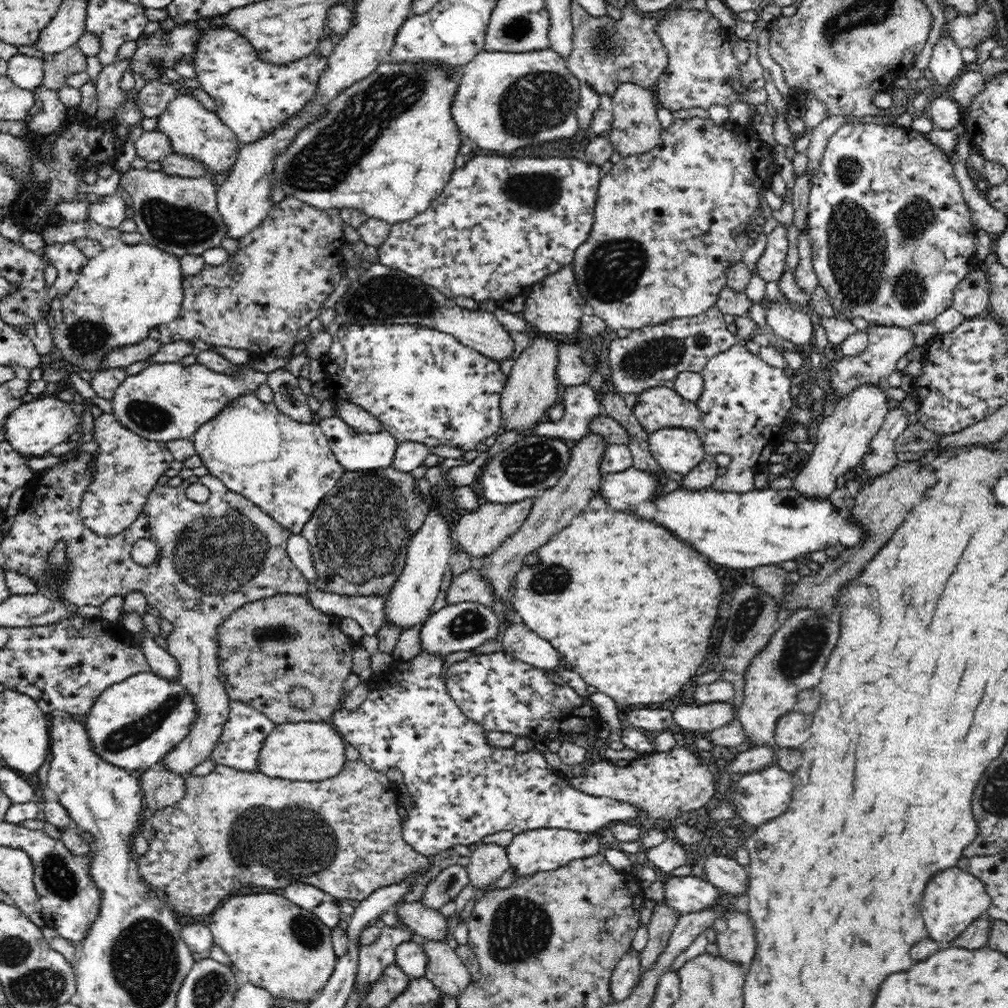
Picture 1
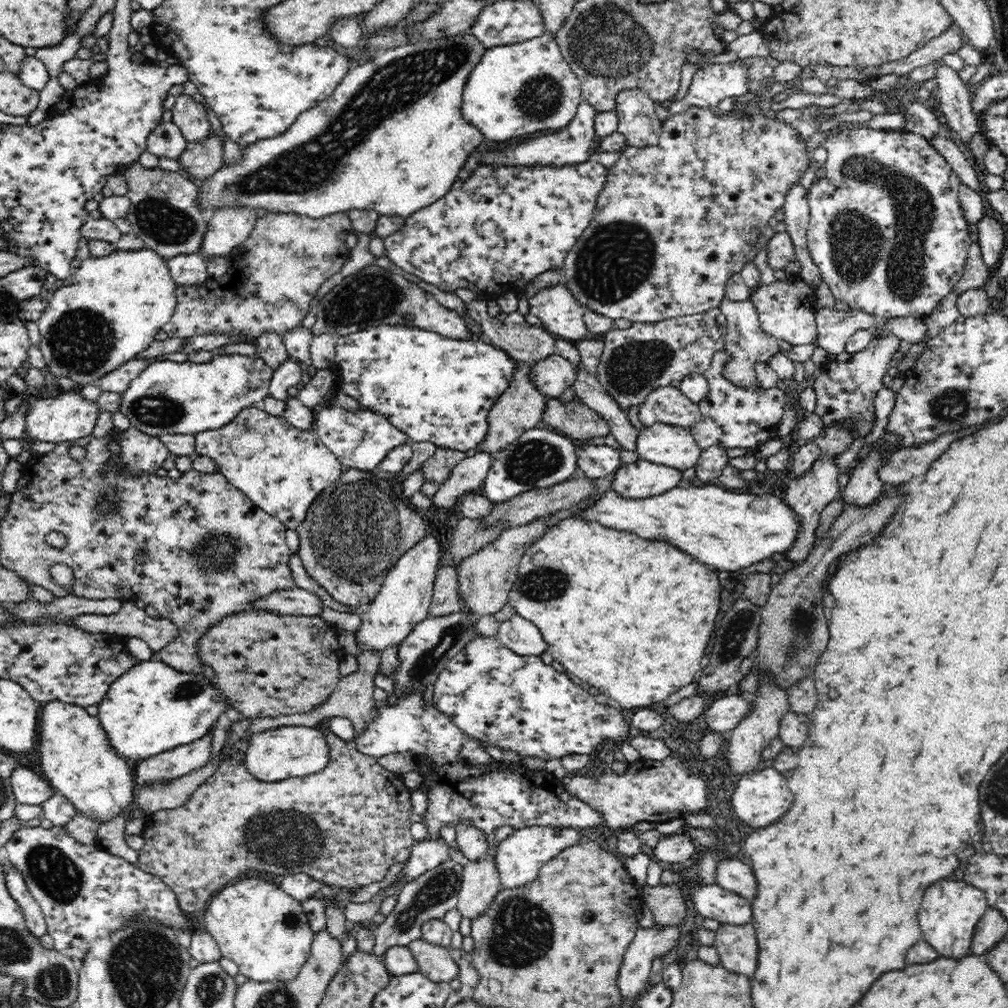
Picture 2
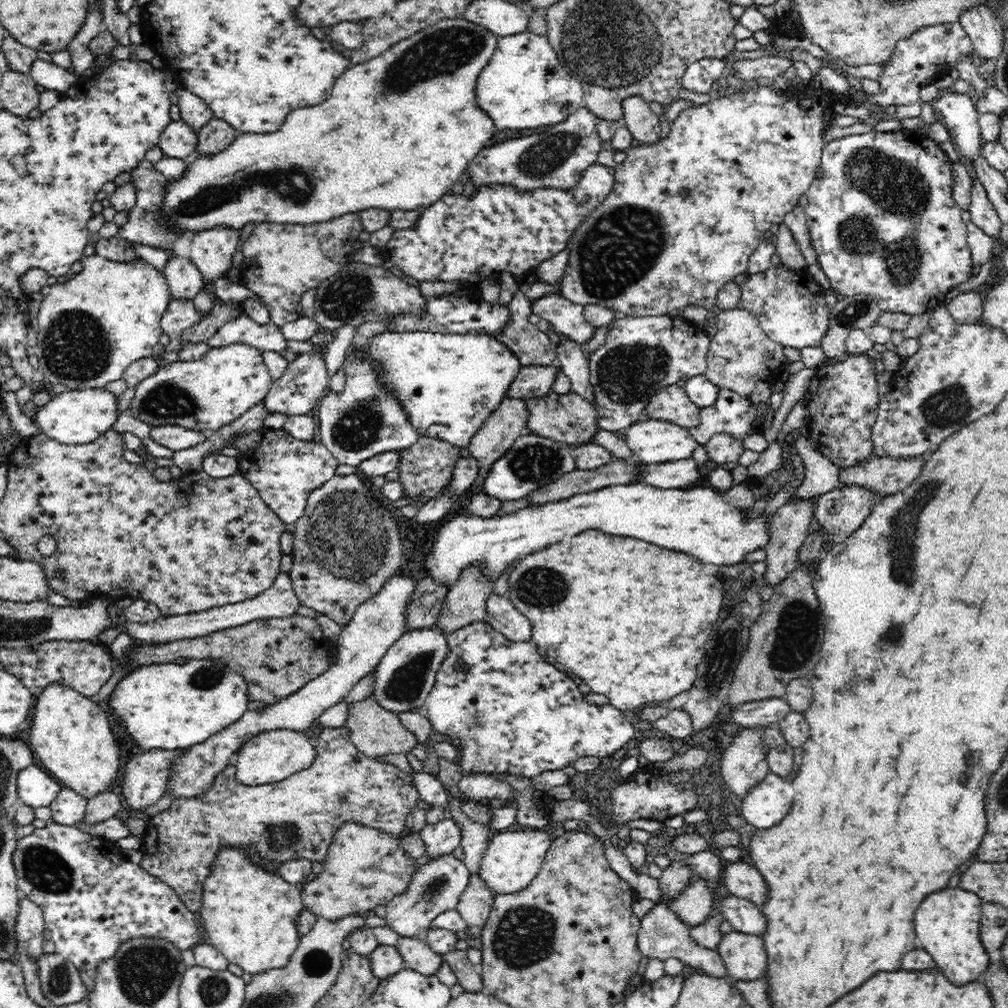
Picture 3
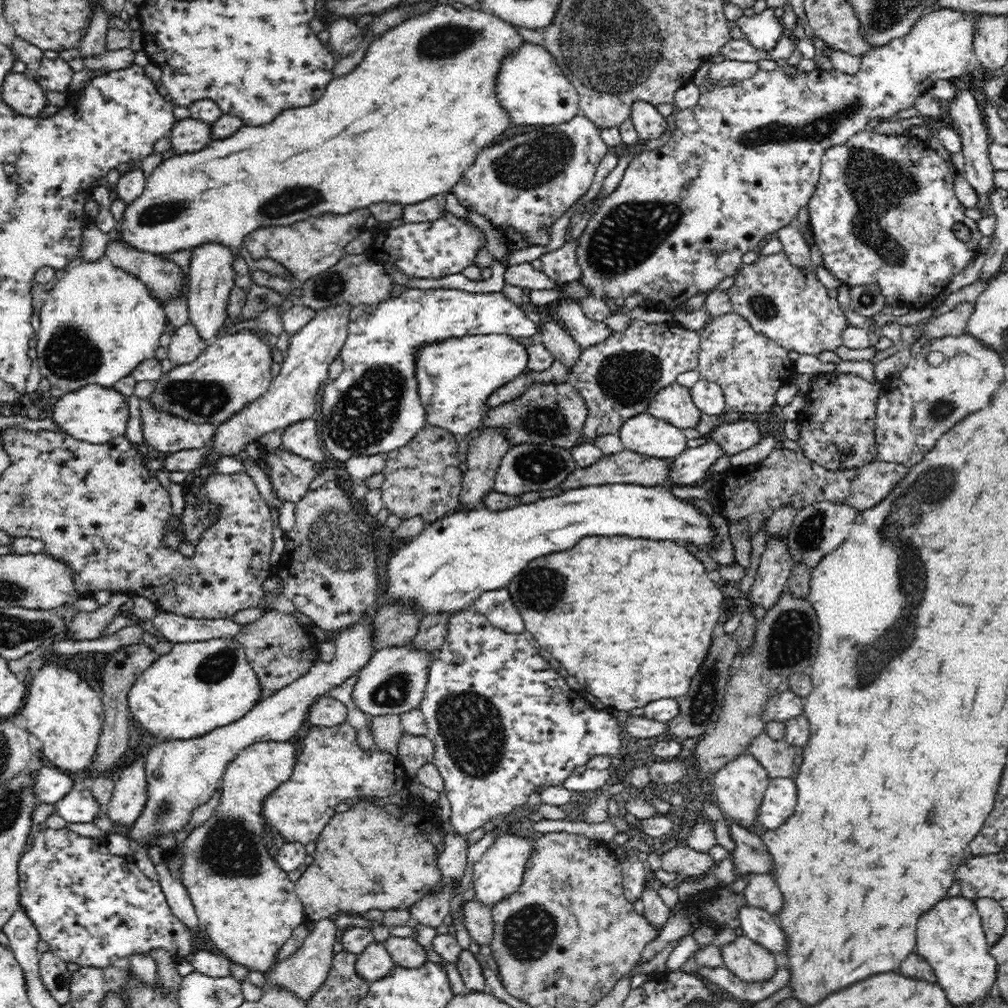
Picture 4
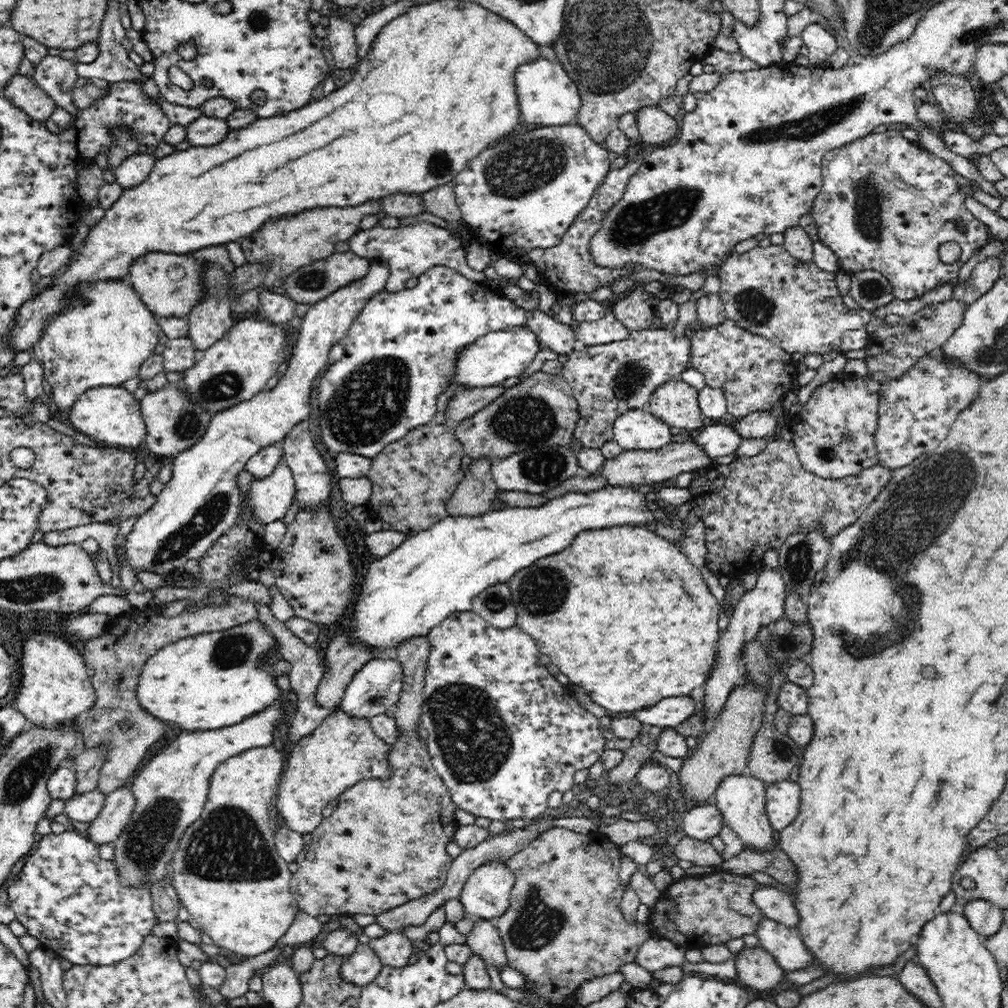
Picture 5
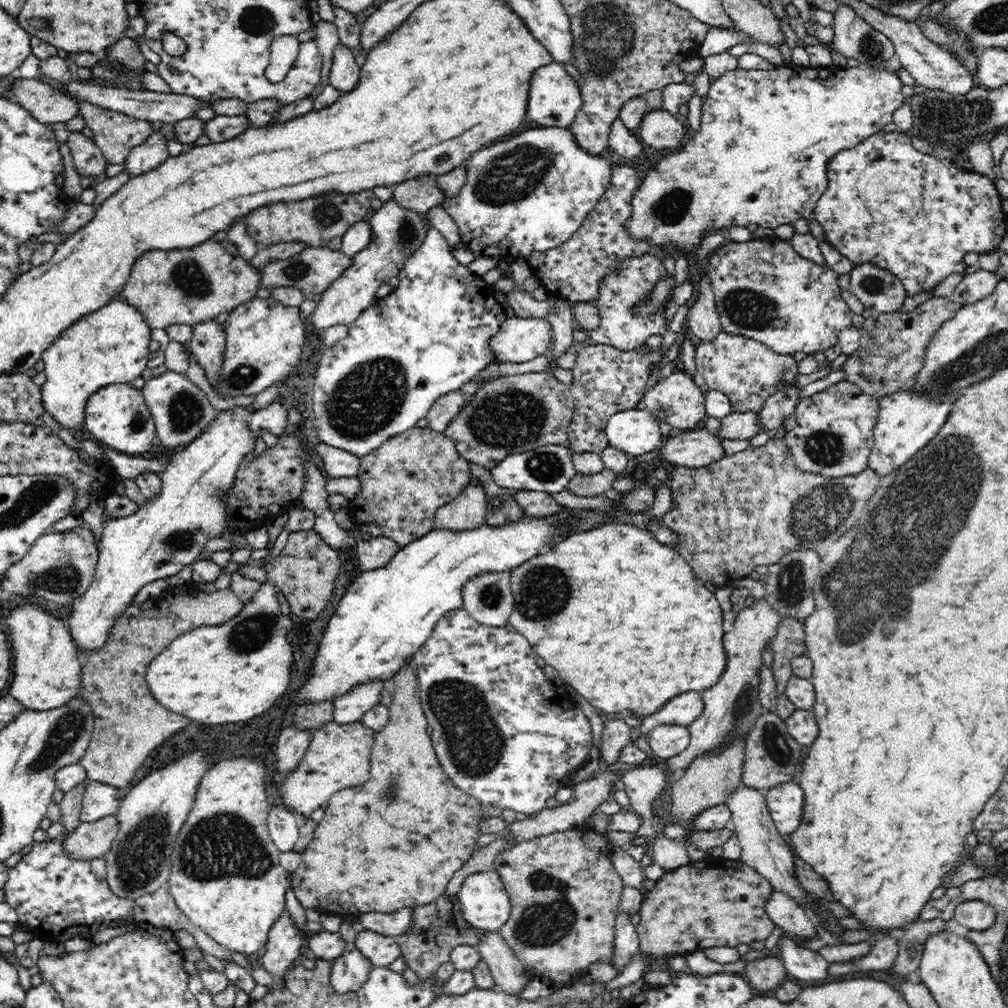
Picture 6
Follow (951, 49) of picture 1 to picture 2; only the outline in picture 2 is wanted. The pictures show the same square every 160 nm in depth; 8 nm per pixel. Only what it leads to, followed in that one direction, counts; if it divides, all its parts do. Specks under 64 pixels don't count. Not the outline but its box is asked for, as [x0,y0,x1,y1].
[933,64,980,146]

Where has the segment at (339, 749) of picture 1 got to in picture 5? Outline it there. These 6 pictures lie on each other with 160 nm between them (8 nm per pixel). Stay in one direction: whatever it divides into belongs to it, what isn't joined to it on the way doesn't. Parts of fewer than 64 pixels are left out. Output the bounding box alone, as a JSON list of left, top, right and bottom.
[169,745,299,957]

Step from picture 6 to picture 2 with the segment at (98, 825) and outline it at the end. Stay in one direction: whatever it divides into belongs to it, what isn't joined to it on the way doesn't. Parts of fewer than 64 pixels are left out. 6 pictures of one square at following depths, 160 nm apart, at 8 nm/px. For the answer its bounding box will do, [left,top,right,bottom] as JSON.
[133,732,212,787]

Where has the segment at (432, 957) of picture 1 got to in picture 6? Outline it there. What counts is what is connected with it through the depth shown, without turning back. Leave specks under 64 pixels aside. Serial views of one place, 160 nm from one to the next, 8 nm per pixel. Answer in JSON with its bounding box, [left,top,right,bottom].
[354,929,400,967]

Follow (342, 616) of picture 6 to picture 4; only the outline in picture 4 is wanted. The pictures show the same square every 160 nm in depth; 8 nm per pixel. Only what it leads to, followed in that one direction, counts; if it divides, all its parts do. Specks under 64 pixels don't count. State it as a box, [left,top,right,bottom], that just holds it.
[386,483,718,613]

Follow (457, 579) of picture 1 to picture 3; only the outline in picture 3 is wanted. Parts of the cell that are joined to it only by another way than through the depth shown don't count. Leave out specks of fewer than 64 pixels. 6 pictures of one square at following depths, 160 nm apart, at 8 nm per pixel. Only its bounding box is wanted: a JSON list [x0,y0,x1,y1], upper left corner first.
[405,580,448,630]

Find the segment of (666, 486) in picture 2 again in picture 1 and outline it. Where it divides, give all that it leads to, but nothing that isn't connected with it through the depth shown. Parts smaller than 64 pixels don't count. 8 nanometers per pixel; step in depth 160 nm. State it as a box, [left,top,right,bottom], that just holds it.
[599,466,660,511]

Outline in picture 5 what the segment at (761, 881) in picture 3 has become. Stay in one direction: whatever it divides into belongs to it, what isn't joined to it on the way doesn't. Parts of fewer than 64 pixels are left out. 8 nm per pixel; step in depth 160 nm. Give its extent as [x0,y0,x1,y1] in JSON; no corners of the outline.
[754,886,799,928]

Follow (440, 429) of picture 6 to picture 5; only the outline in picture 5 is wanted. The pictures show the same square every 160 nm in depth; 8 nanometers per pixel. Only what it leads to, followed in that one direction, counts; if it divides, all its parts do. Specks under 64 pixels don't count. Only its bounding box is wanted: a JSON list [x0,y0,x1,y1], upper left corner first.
[446,386,506,425]

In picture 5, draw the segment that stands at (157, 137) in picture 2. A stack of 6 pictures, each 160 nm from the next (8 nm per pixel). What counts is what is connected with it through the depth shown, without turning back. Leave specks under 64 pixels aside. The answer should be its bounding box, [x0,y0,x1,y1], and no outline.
[185,115,231,147]

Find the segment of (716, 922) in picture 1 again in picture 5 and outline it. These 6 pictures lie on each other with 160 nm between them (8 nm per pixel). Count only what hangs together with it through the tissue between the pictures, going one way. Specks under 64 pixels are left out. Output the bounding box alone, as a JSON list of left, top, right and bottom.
[734,946,785,991]

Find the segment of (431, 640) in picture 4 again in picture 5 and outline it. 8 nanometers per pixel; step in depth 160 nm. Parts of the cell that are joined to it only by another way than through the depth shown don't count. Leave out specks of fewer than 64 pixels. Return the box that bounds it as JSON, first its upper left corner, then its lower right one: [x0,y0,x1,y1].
[291,635,460,917]

